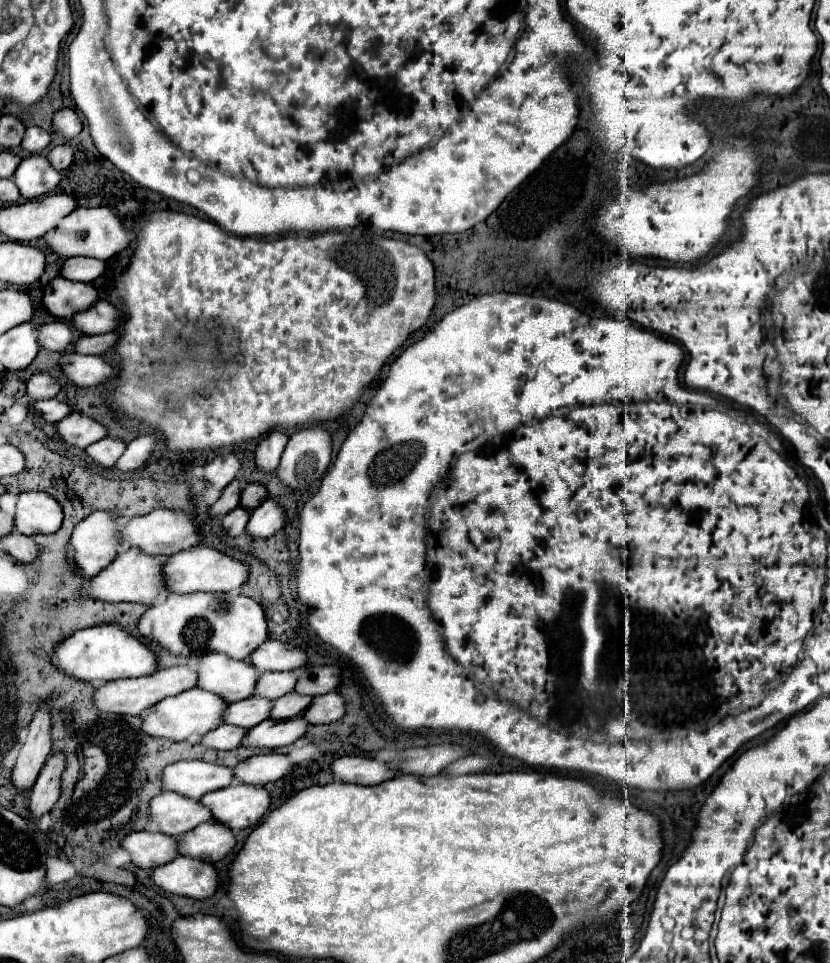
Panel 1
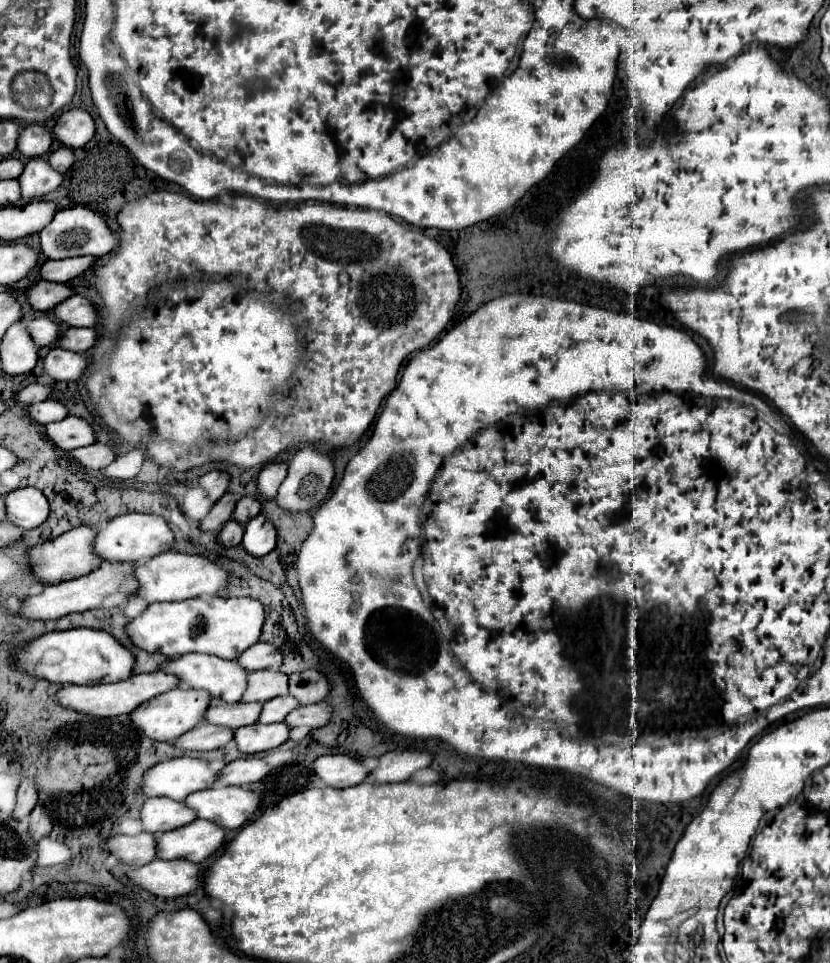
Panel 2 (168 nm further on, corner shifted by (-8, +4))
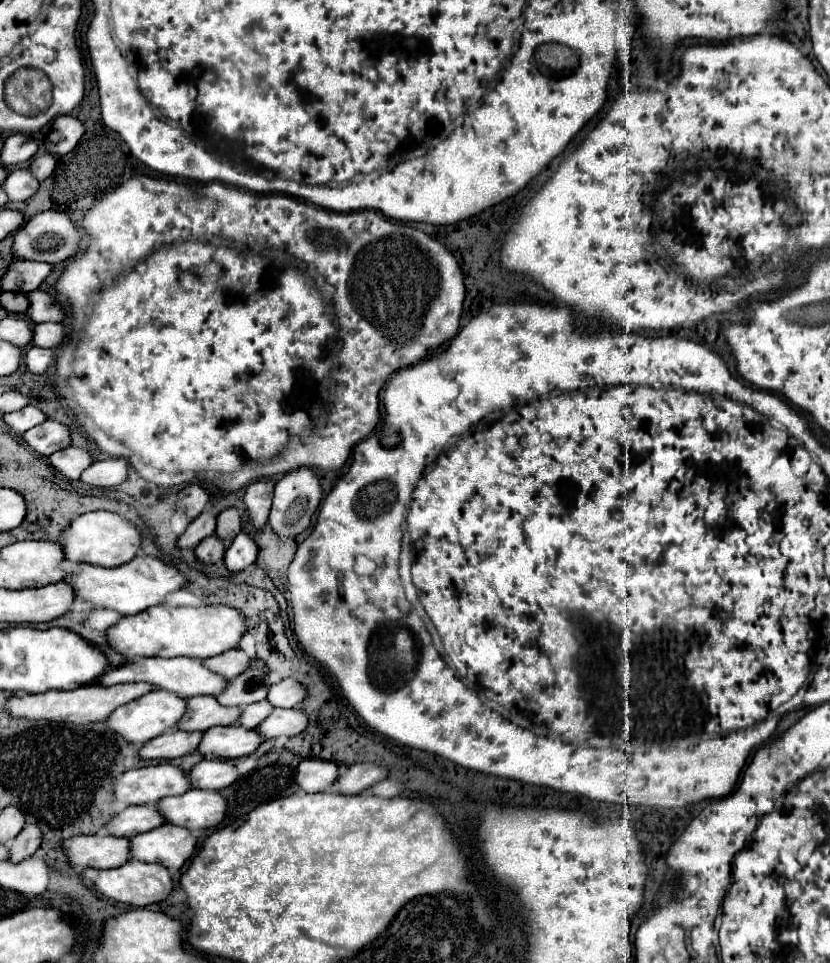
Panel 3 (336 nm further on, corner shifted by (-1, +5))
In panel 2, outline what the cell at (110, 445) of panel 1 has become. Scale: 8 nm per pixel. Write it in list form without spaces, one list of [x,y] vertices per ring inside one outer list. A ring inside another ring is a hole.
[[[95,442],[91,446],[85,448],[77,448],[71,452],[71,458],[75,458],[77,462],[81,462],[85,468],[91,470],[103,470],[105,466],[109,466],[115,460],[115,452],[109,444],[101,444]]]

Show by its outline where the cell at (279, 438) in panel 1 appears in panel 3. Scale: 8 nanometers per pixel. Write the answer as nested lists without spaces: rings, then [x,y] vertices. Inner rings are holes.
[[[254,481],[246,487],[244,505],[248,511],[248,519],[254,525],[254,529],[260,529],[268,521],[270,503],[272,503],[274,485],[270,481]]]

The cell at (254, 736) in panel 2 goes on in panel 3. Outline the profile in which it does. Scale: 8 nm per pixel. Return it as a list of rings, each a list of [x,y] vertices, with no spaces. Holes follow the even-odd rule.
[[[240,725],[212,727],[212,731],[204,731],[198,751],[202,755],[210,753],[220,759],[238,759],[250,755],[260,743],[262,737],[252,729],[244,729]]]

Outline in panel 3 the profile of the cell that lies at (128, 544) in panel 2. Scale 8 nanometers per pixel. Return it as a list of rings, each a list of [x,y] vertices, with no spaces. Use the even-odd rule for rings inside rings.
[[[92,511],[92,513],[84,513],[72,519],[68,529],[64,531],[64,537],[58,543],[62,545],[64,557],[68,561],[90,563],[90,565],[100,565],[100,567],[116,567],[136,557],[140,549],[140,539],[142,539],[140,531],[132,527],[120,515],[110,513],[110,511]]]

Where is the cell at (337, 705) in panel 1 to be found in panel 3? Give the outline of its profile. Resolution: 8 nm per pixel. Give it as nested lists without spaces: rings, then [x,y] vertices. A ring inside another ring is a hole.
[[[274,709],[264,719],[264,723],[260,723],[256,733],[260,733],[260,737],[264,739],[276,739],[280,735],[294,737],[302,733],[306,725],[308,725],[308,717],[300,709]]]

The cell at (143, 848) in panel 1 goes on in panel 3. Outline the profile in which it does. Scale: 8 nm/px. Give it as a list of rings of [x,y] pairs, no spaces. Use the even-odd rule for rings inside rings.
[[[80,835],[64,839],[62,849],[68,857],[70,867],[92,867],[92,869],[112,869],[124,865],[130,857],[128,839],[110,835]]]

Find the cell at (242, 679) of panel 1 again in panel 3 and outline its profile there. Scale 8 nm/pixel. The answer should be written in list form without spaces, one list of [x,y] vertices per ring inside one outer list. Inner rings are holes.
[[[174,657],[174,659],[136,659],[132,663],[106,669],[106,673],[96,681],[96,685],[118,685],[118,683],[130,683],[130,681],[146,681],[156,689],[166,689],[172,691],[174,695],[180,695],[182,699],[190,699],[196,695],[218,695],[226,689],[228,681],[222,679],[220,675],[214,675],[210,669],[202,665],[200,659],[190,659],[190,657]]]

